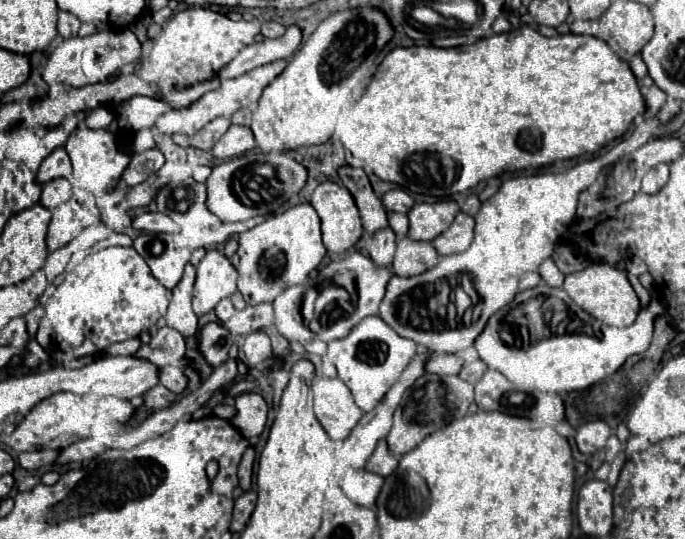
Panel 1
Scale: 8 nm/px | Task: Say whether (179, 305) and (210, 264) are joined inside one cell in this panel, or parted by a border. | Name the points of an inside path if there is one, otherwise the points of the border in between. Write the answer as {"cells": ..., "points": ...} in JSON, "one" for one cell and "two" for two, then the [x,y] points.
{"cells":"two","points":[[195,267],[196,277],[193,287],[192,308],[199,317]]}

